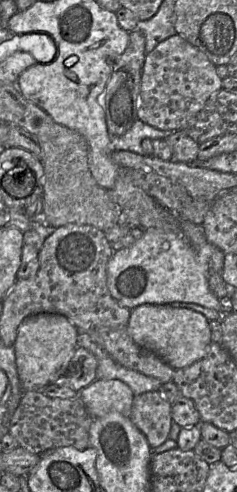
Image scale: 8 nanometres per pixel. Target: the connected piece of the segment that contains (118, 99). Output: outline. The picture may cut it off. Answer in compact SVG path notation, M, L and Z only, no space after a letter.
M139 30L129 32L127 48L117 61L106 85L105 119L110 138L125 134L138 119L137 108L145 56L144 35Z

